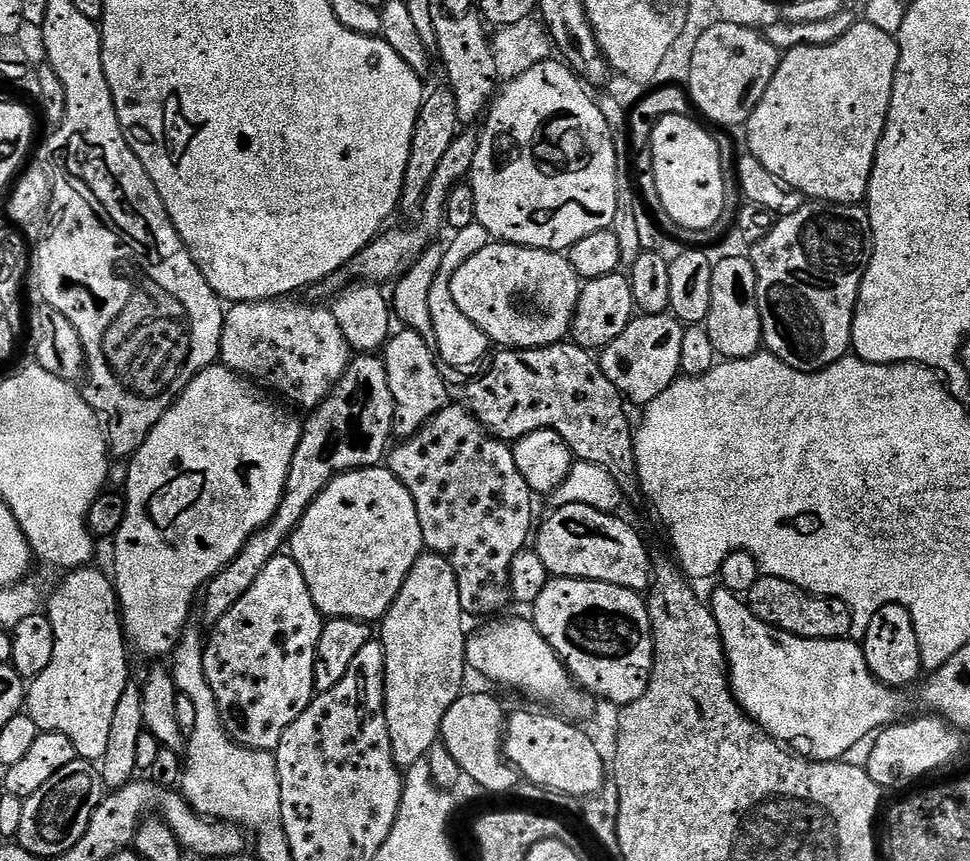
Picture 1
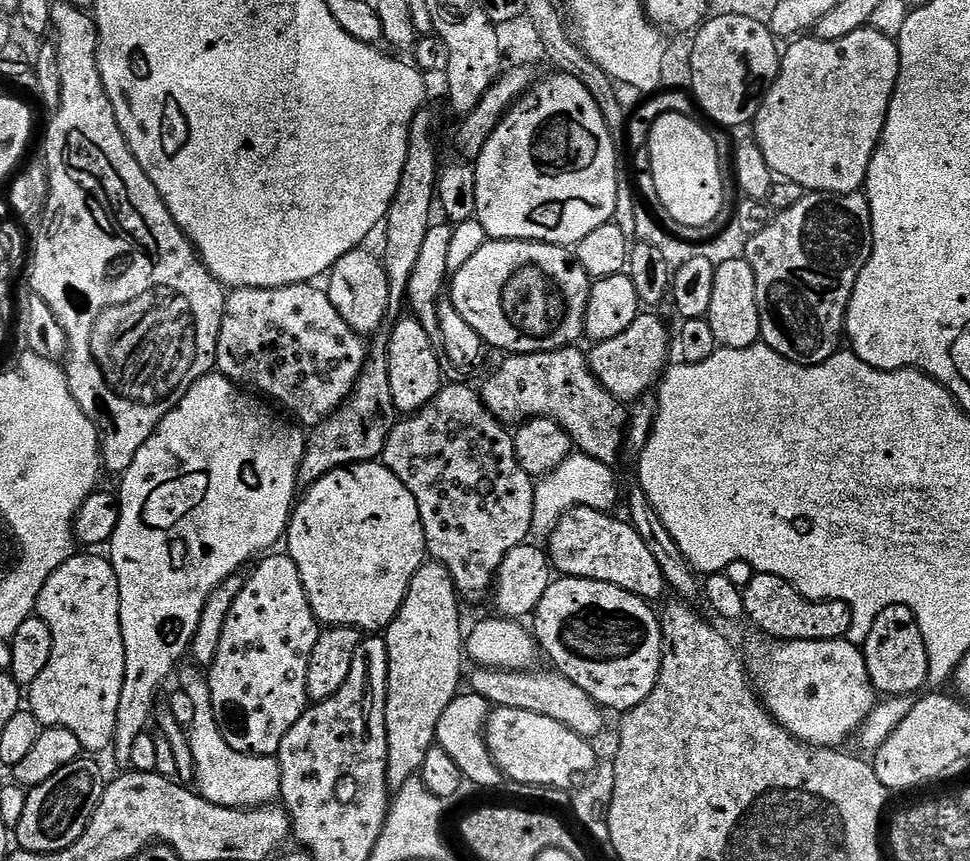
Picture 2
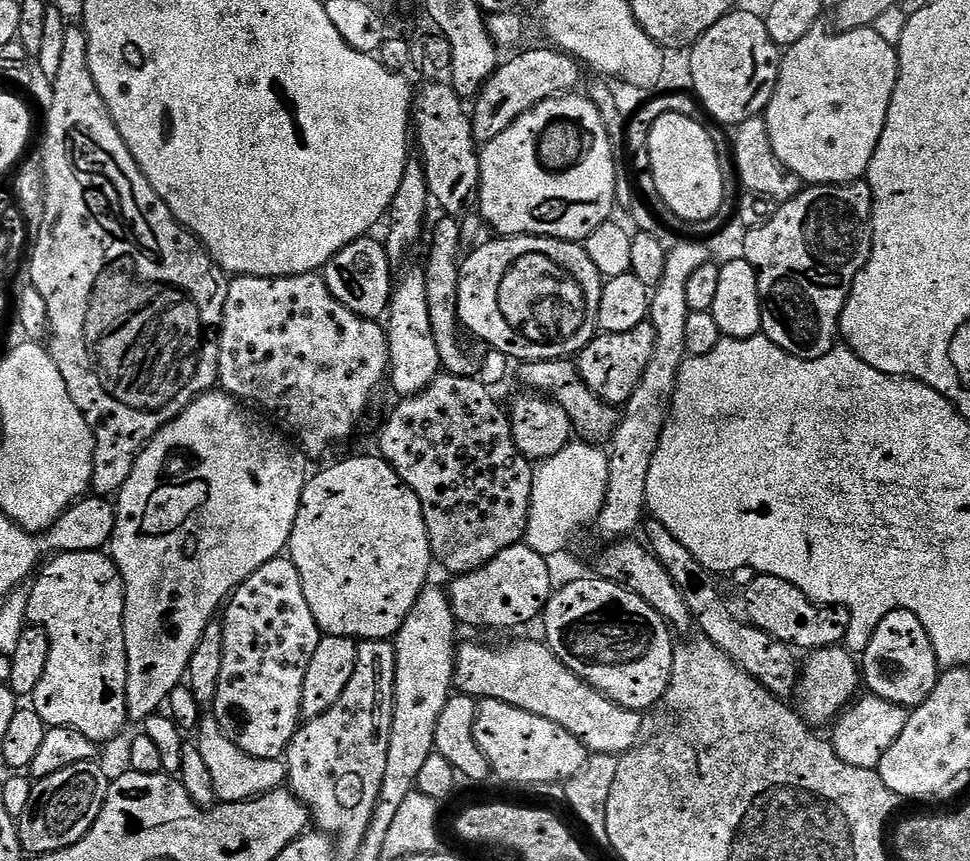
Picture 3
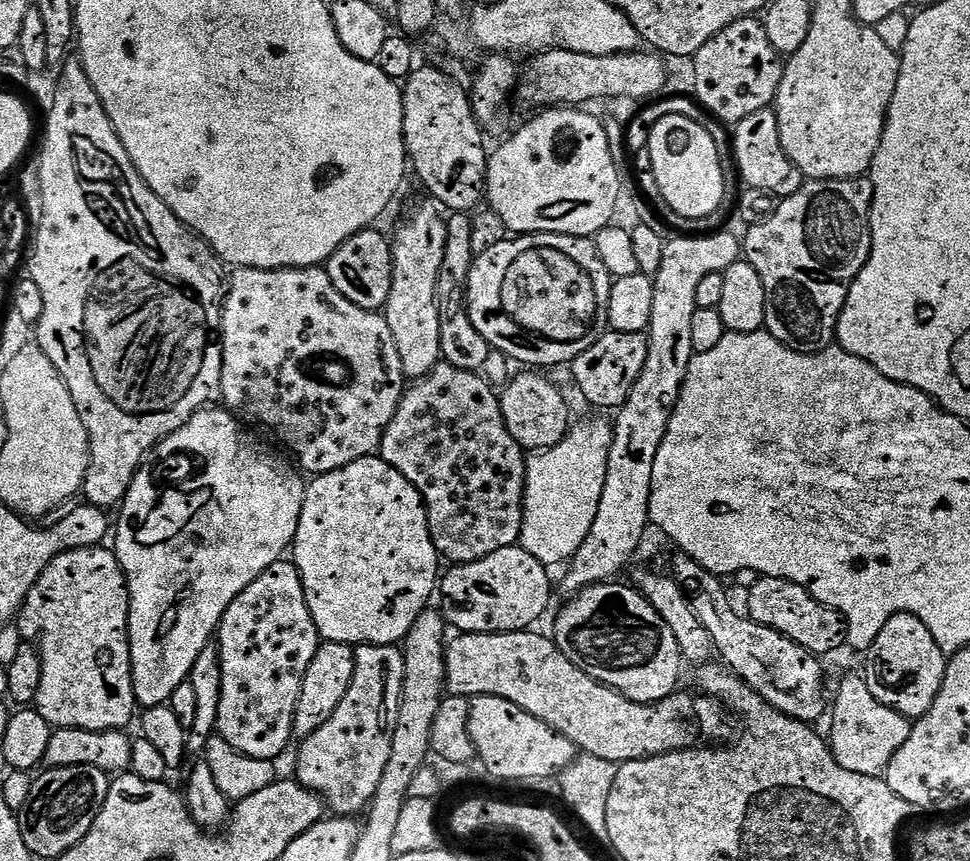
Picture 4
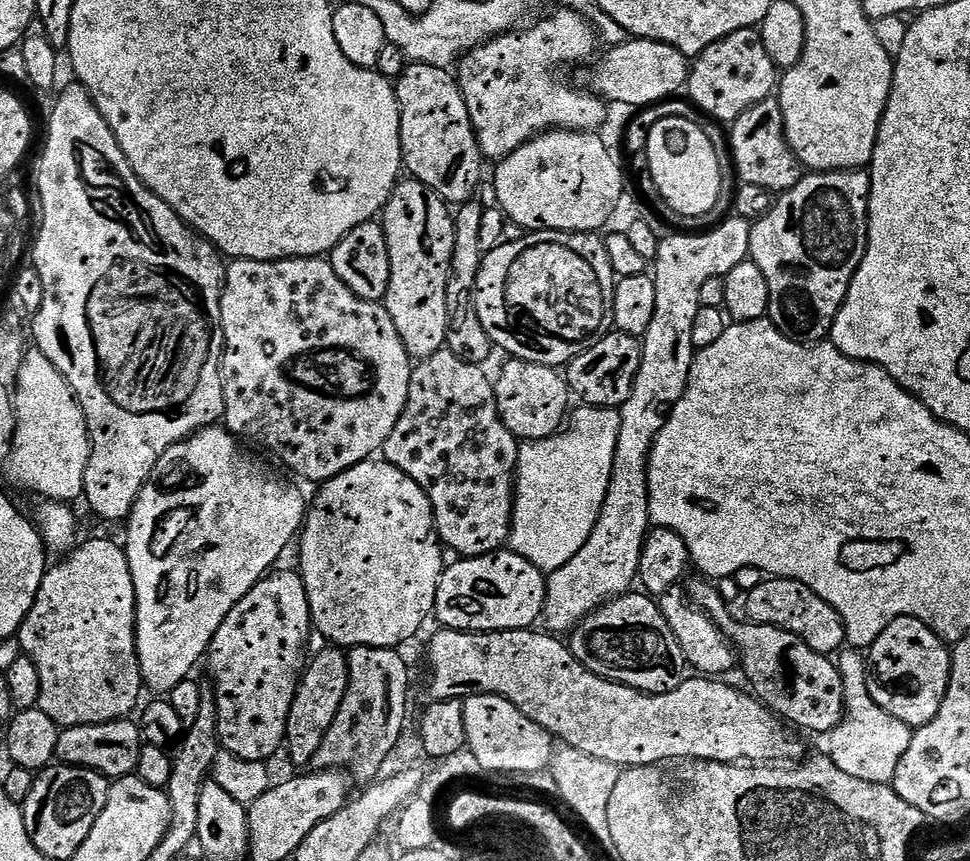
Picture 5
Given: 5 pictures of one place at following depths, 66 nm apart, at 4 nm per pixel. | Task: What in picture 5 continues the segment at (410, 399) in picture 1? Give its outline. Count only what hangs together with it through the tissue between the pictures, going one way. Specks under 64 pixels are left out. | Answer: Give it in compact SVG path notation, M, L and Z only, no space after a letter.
M411 178L397 183L392 197L384 207L382 223L386 234L386 246L390 254L390 286L382 301L385 310L394 318L394 326L413 361L429 360L438 354L448 342L448 311L446 310L446 286L452 273L454 258L454 212L450 205L430 186Z

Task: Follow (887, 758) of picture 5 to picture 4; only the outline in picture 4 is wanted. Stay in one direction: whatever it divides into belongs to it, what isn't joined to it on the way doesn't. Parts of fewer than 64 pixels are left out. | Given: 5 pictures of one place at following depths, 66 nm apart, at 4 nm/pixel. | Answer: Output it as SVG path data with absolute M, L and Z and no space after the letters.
M848 674L841 680L836 692L828 745L833 750L835 761L844 764L846 770L881 777L888 769L890 758L906 742L911 729L907 717L874 698L863 675Z

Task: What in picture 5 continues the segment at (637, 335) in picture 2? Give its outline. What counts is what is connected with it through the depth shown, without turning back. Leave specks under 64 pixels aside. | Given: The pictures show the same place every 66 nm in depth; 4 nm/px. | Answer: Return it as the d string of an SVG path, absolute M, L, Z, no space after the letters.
M615 330L600 339L590 350L578 354L566 365L569 389L581 396L585 405L619 410L630 398L638 366L642 362L642 344L635 336Z

